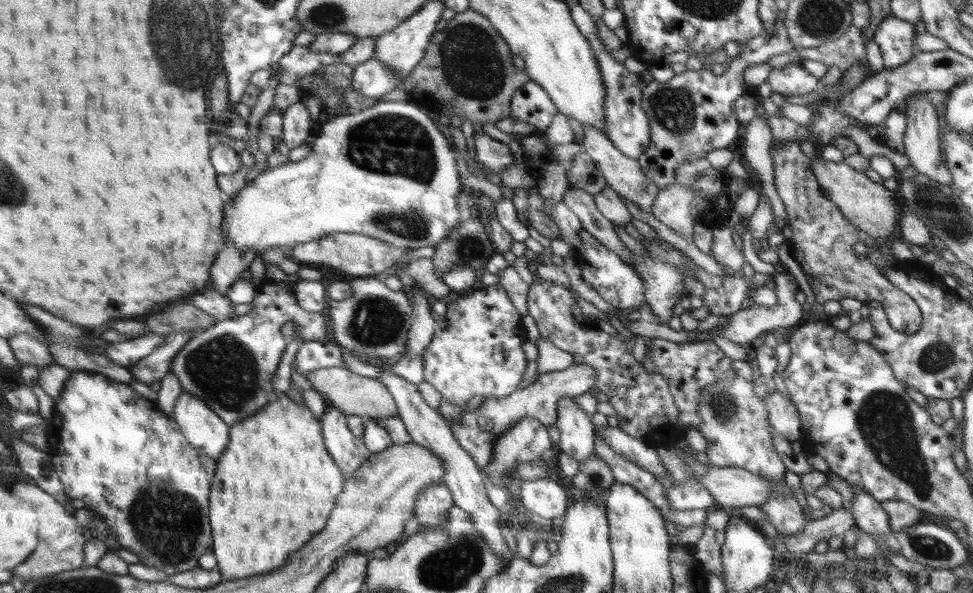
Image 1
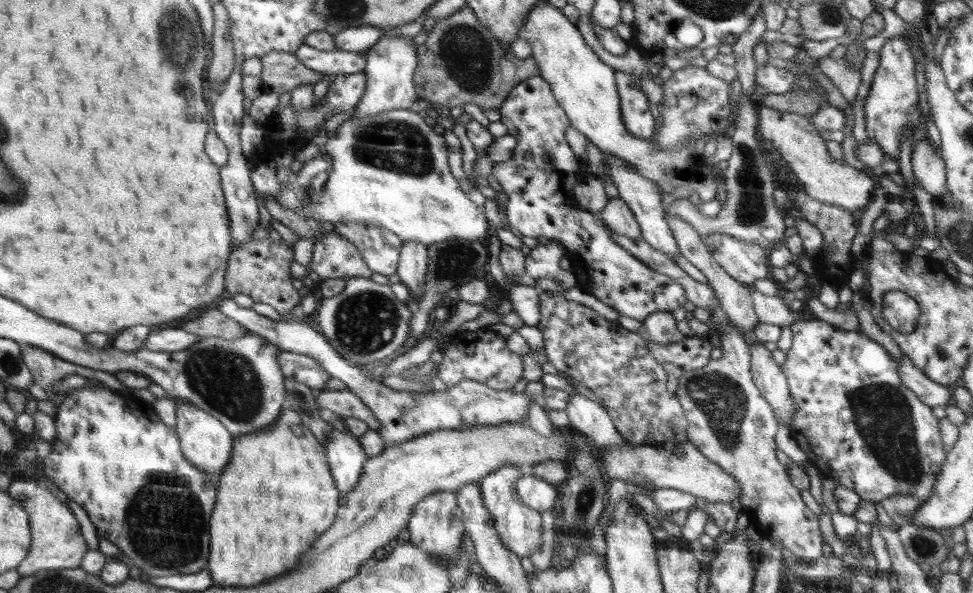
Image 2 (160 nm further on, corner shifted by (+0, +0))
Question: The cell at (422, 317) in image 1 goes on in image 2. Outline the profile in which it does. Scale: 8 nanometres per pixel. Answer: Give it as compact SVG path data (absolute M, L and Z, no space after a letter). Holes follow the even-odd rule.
M404 241L396 274L410 292L410 306L415 309L424 288L427 271L427 246L418 241Z

